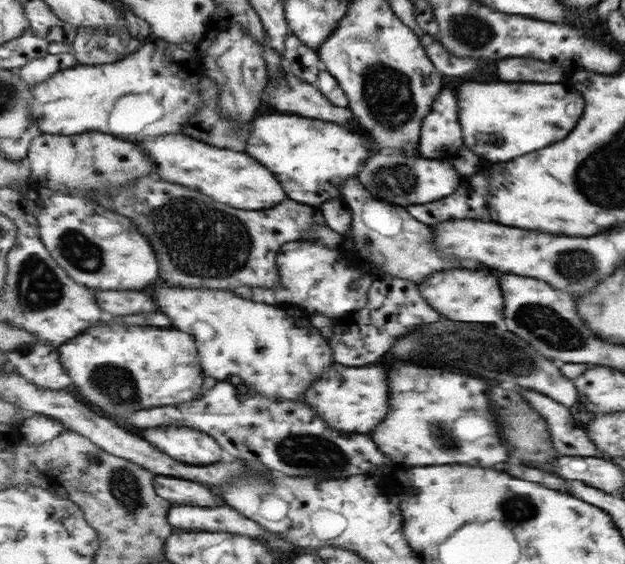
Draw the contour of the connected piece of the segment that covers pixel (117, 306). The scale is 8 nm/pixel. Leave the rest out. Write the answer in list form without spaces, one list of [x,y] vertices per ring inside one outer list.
[[[96,290],[96,296],[100,296],[100,306],[106,312],[112,312],[114,316],[126,316],[126,314],[136,314],[136,312],[158,312],[158,306],[152,302],[148,294]]]

